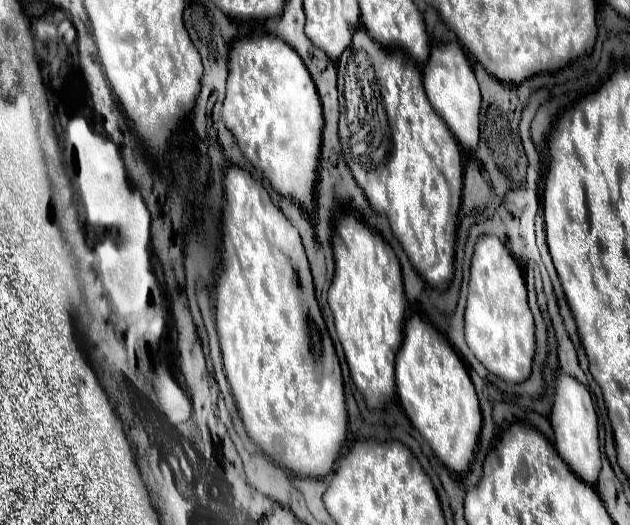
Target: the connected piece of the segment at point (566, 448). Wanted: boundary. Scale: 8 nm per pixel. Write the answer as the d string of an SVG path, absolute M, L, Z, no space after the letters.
M560 372L556 378L556 394L554 394L554 406L550 414L550 424L554 428L556 450L560 458L570 466L570 470L574 470L574 474L578 474L578 478L582 478L582 482L590 482L590 486L594 486L602 468L596 410L586 386L582 386L576 378L564 372Z

